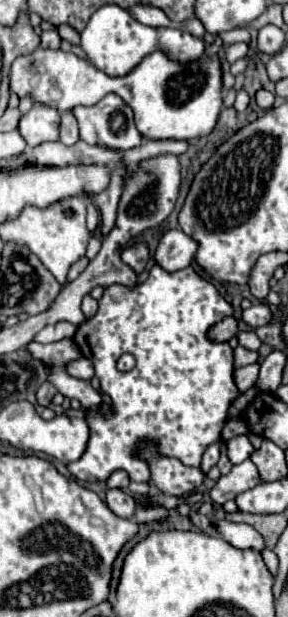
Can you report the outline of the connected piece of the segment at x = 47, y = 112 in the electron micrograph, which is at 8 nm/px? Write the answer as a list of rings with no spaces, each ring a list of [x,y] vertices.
[[[35,103],[19,121],[19,133],[29,147],[59,139],[59,111],[55,107]]]

